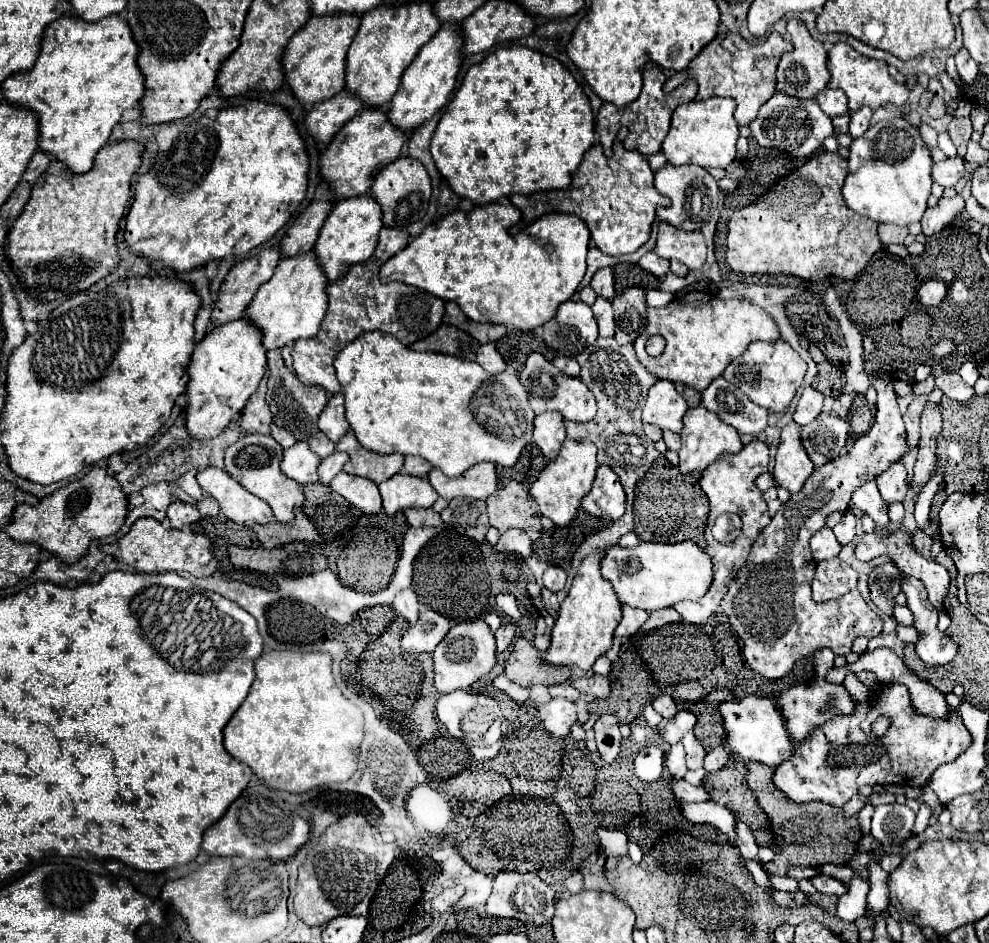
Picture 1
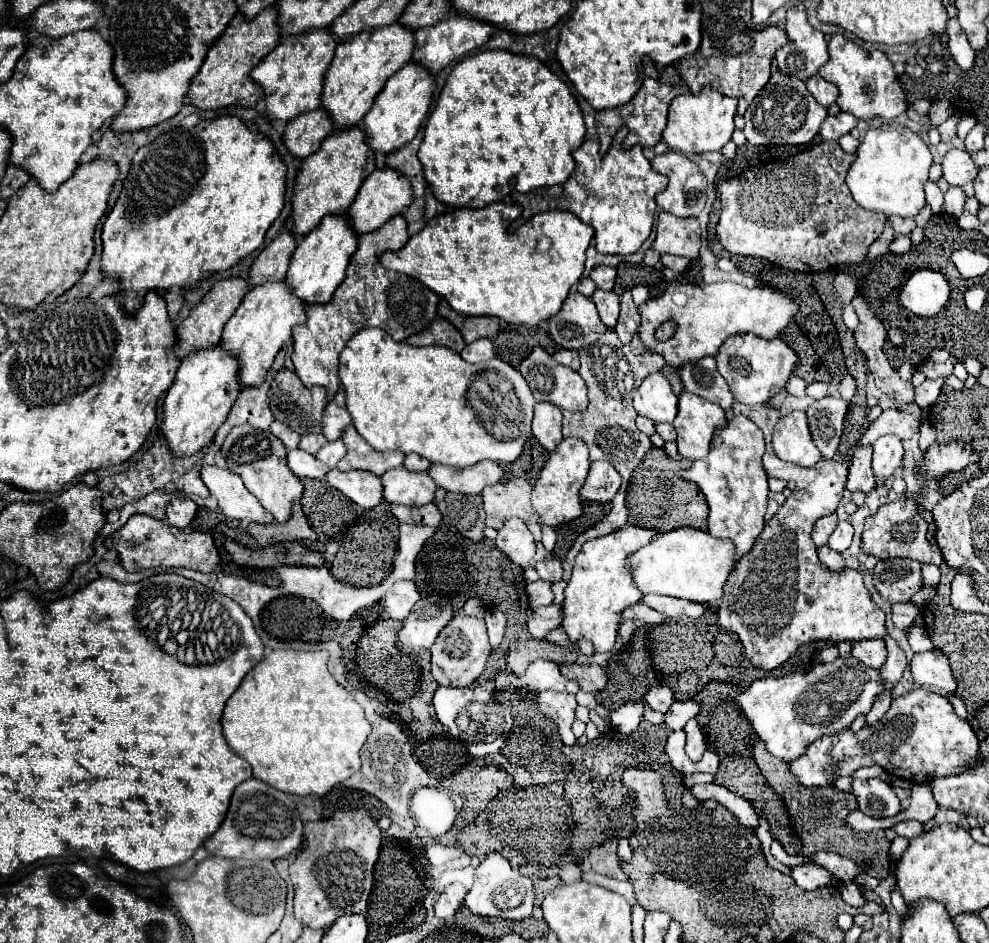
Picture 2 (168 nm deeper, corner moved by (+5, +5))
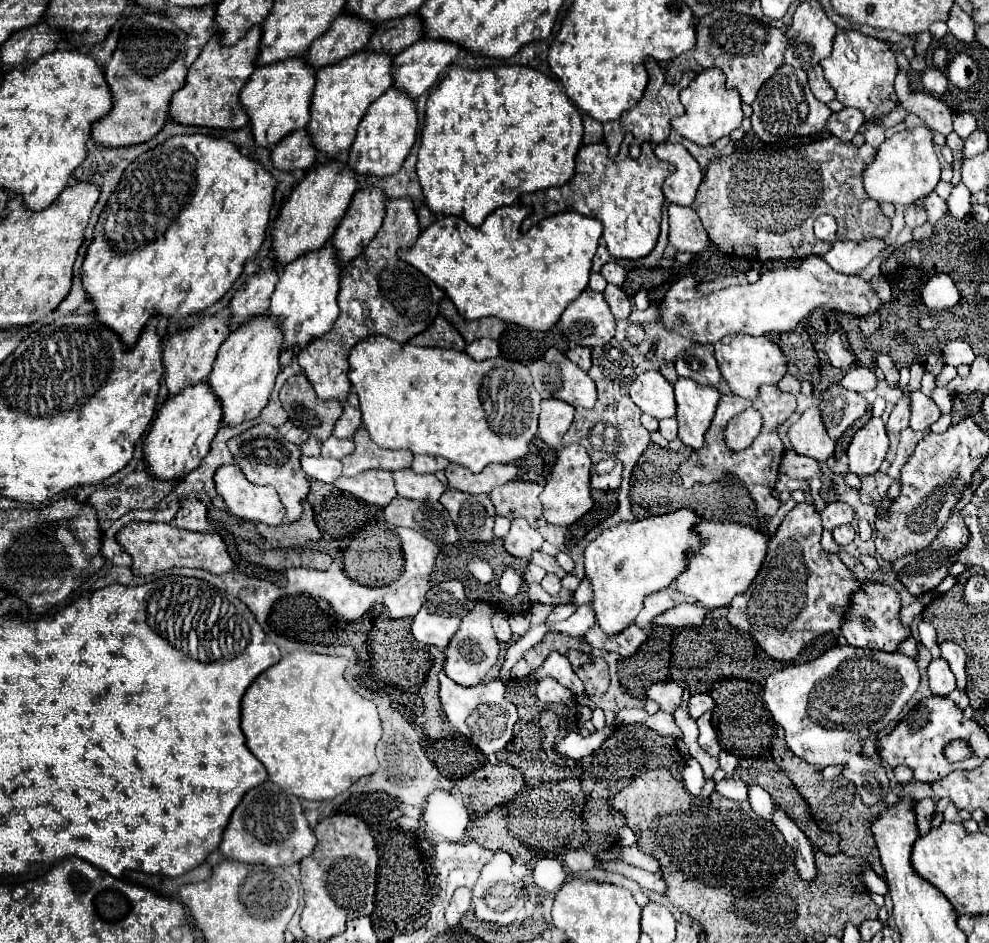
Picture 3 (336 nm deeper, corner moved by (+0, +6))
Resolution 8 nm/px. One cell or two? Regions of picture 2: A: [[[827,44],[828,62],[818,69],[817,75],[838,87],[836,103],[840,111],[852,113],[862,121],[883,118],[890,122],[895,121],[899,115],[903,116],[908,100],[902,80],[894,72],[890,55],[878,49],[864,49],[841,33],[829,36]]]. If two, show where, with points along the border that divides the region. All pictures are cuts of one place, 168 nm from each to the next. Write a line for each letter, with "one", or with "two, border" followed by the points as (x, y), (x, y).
A: one

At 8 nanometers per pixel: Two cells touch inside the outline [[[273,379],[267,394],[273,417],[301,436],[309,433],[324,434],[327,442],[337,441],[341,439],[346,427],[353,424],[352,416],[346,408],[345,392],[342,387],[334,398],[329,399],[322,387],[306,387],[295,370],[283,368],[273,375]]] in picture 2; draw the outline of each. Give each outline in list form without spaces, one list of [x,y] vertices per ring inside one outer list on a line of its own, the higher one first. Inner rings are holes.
[[[283,368],[273,375],[273,379],[267,397],[275,420],[287,425],[301,436],[309,433],[323,434],[323,413],[330,400],[326,391],[320,386],[306,387],[295,370]]]
[[[341,387],[334,398],[329,400],[323,413],[322,431],[327,442],[341,439],[341,435],[350,424],[353,424],[352,416],[346,408],[345,392]]]

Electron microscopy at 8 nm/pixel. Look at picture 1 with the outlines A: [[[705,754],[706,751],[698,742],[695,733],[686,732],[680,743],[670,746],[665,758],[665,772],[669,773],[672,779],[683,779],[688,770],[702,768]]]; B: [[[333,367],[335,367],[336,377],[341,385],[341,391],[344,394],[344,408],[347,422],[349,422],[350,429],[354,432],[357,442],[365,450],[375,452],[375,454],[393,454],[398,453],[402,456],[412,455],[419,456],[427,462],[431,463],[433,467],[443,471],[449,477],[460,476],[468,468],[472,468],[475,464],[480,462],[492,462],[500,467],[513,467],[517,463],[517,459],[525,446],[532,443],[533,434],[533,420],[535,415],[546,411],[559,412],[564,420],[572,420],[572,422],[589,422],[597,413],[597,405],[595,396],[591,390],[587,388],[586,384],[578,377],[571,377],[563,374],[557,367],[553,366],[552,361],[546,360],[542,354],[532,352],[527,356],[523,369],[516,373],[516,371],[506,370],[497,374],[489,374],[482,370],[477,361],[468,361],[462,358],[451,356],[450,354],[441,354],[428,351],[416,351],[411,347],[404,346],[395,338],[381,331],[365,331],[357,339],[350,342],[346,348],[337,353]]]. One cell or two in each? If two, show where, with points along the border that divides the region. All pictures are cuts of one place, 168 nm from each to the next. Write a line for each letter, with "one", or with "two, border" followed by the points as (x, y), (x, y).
A: two, border (681, 743), (685, 764), (688, 769)
B: two, border (518, 373), (517, 378), (527, 392), (528, 405), (535, 414)

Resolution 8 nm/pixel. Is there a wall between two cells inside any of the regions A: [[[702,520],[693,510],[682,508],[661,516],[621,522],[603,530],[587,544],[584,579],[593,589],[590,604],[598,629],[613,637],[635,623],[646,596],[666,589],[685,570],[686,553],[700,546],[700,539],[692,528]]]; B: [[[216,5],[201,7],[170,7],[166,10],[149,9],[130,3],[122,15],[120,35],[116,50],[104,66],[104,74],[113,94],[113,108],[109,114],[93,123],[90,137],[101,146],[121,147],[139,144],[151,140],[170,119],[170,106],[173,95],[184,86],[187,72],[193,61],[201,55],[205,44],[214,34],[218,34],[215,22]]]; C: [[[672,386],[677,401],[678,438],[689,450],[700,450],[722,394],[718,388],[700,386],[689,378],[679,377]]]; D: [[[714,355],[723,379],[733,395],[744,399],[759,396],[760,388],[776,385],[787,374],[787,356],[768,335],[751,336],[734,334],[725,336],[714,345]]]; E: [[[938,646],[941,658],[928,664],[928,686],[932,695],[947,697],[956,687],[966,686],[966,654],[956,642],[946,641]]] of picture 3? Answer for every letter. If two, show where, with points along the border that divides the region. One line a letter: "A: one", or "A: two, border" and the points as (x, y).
A: one
B: one
C: one
D: one
E: two, border (941, 658), (948, 663), (953, 672), (956, 686)

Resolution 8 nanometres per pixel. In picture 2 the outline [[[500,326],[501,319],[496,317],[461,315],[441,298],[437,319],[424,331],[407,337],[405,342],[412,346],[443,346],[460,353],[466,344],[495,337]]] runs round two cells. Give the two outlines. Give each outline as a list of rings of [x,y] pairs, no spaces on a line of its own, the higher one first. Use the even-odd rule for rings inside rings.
[[[444,298],[439,300],[437,316],[449,321],[454,328],[458,329],[467,344],[481,338],[492,339],[501,326],[501,319],[496,317],[461,315],[454,311]]]
[[[439,316],[424,331],[407,337],[405,342],[412,346],[443,346],[455,353],[460,353],[467,344],[458,329]]]

